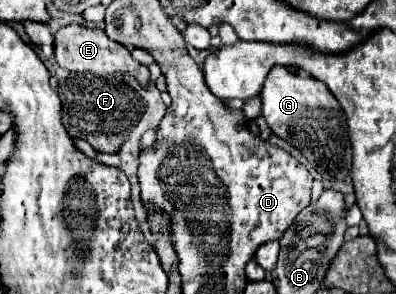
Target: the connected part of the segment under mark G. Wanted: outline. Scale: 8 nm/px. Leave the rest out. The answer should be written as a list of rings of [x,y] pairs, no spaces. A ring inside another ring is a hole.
[[[275,66],[263,84],[261,100],[261,116],[273,134],[301,150],[325,180],[343,180],[349,176],[353,162],[349,128],[343,126],[343,112],[337,98],[321,80],[303,78],[285,66]]]

